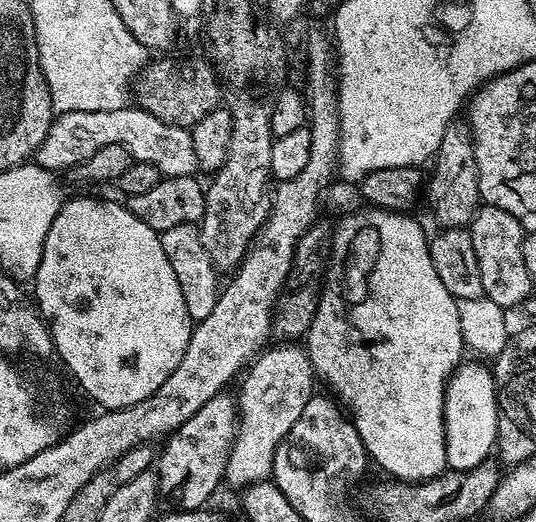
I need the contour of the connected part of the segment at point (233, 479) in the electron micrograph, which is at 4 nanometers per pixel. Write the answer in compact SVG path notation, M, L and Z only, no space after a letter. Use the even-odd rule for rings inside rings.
M279 342L276 348L260 351L251 361L242 377L243 385L237 391L237 427L235 440L227 455L223 479L235 490L270 477L277 446L287 431L301 418L301 410L310 402L317 377L306 347L295 342Z

